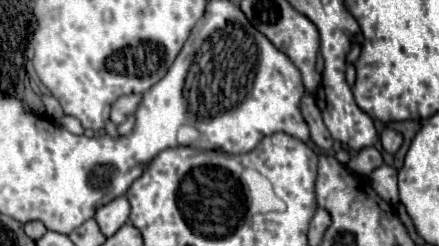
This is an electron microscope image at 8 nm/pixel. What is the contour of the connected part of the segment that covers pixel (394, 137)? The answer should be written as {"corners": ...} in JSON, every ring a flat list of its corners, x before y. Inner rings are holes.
{"corners":[[386,128,382,134,380,134,380,140,382,140,382,148,388,152,388,154,396,154,398,148,402,146,402,134,392,130,392,128]]}

